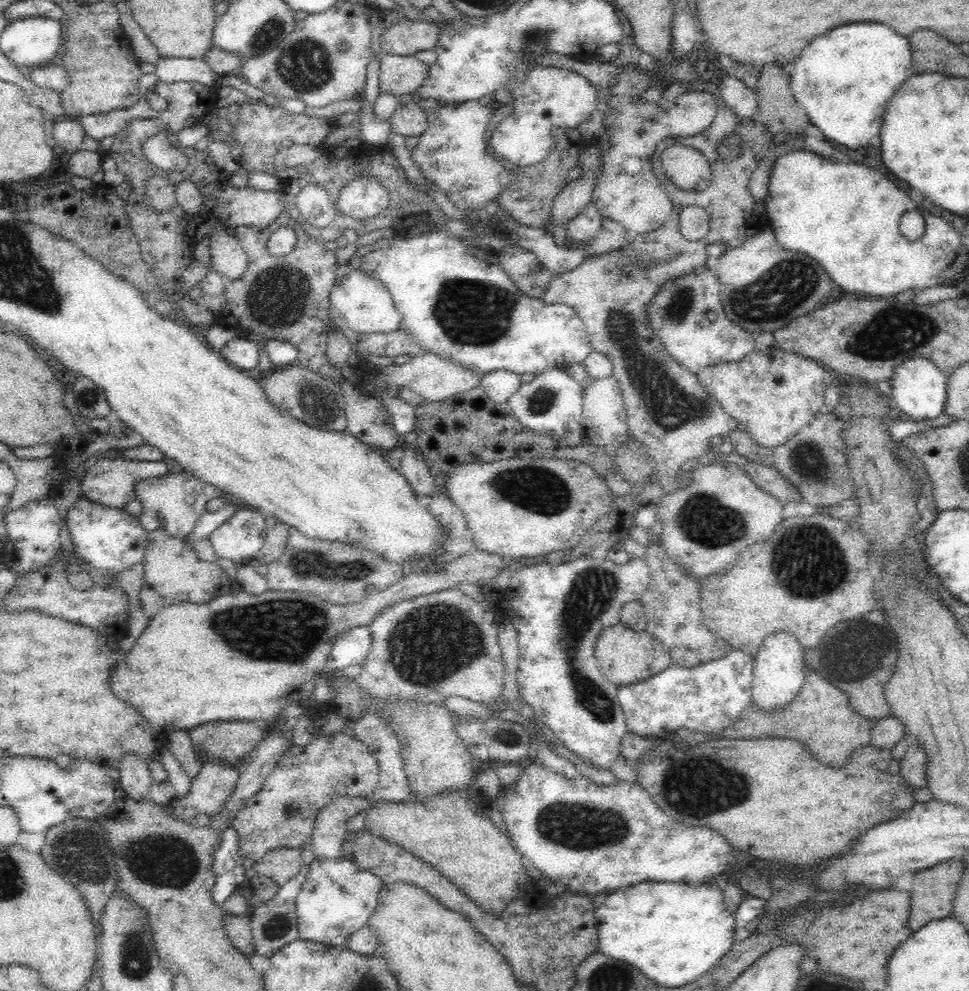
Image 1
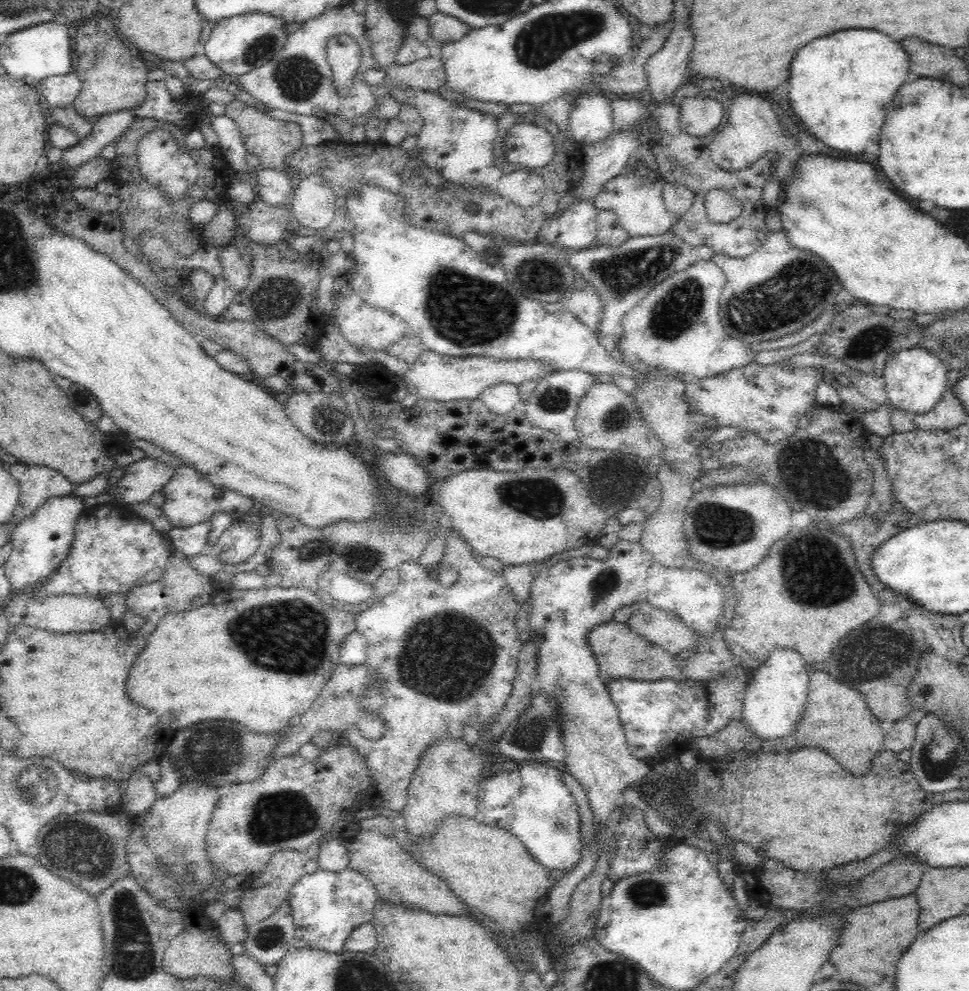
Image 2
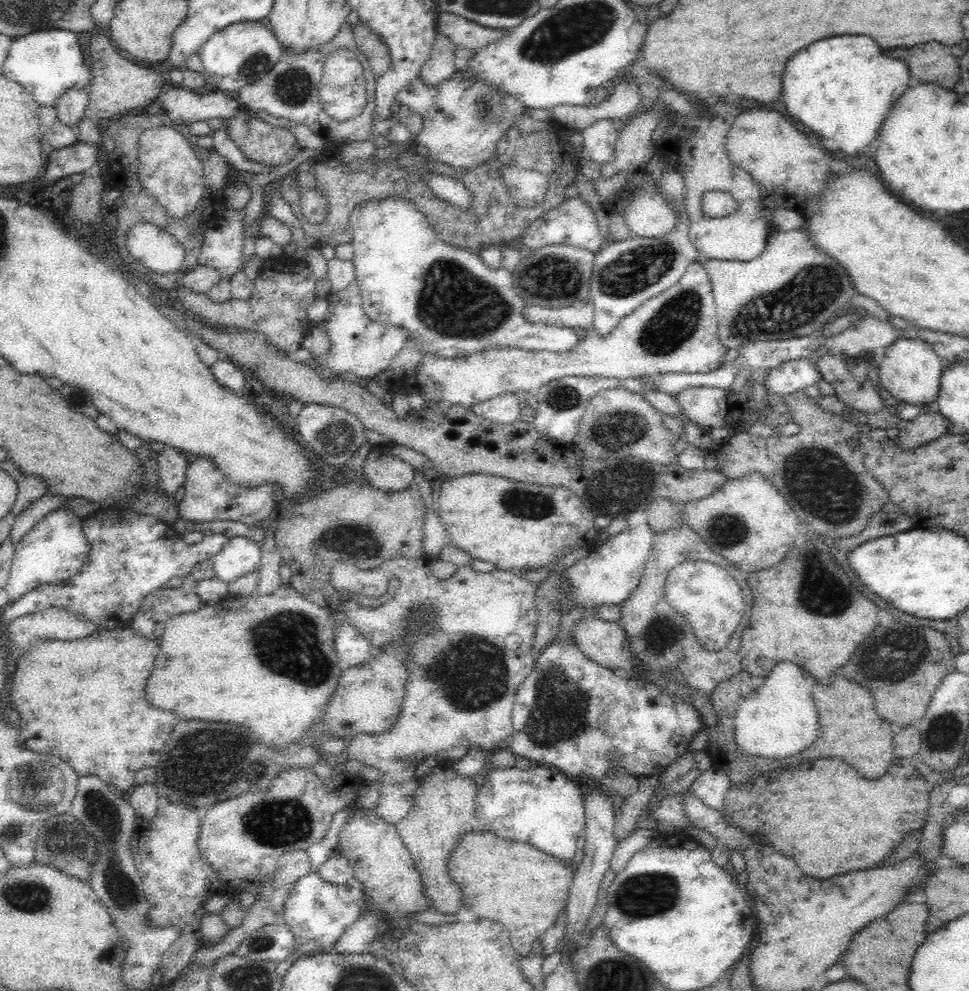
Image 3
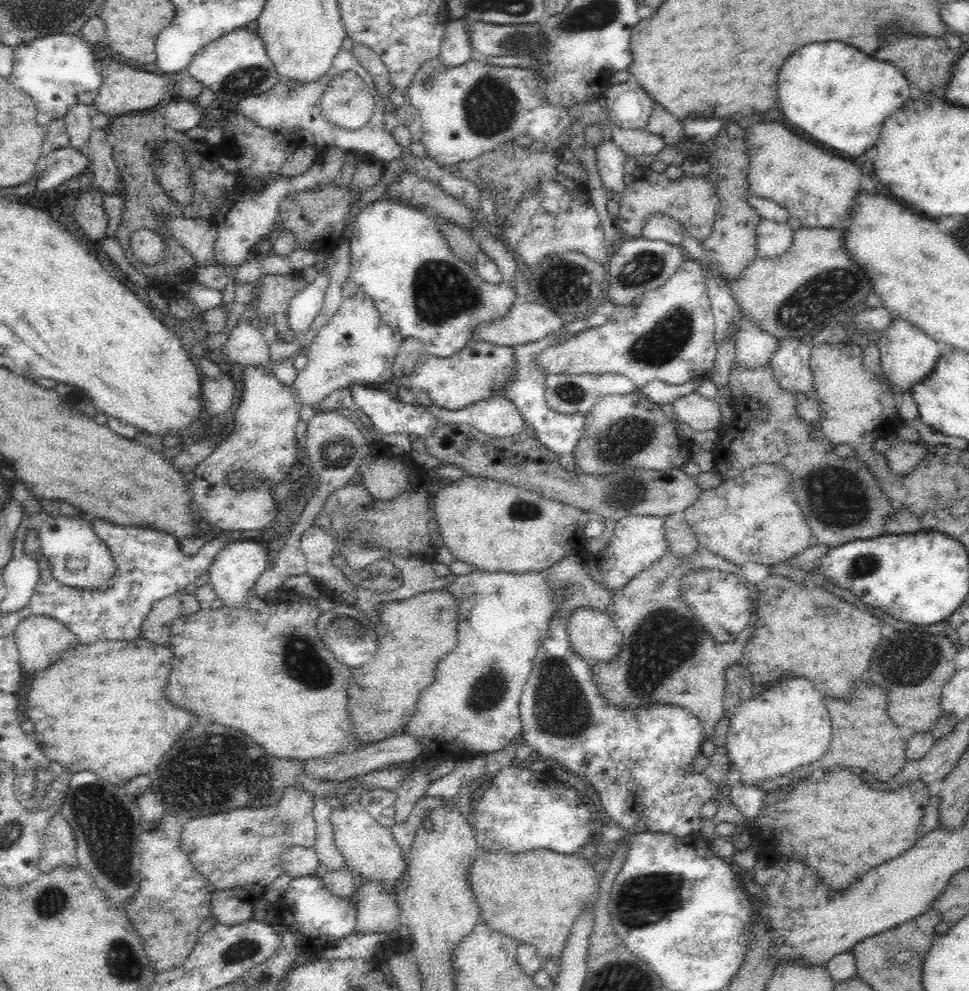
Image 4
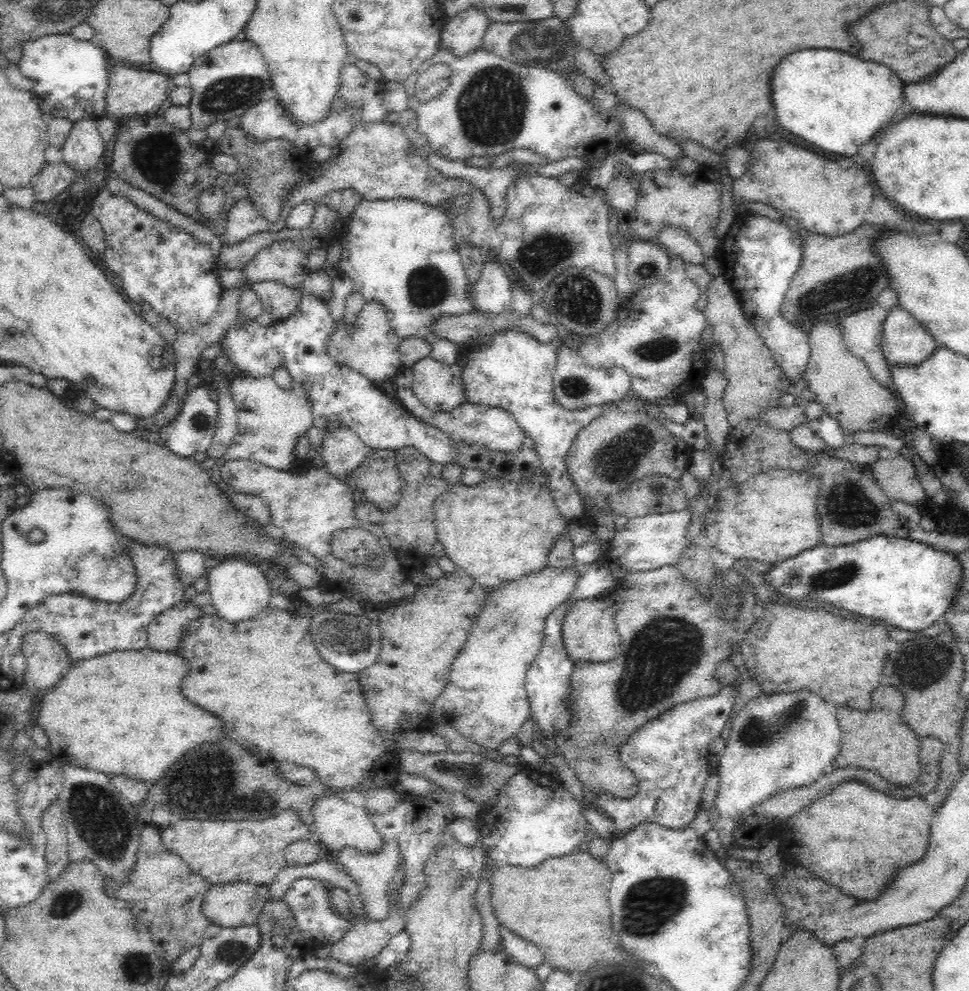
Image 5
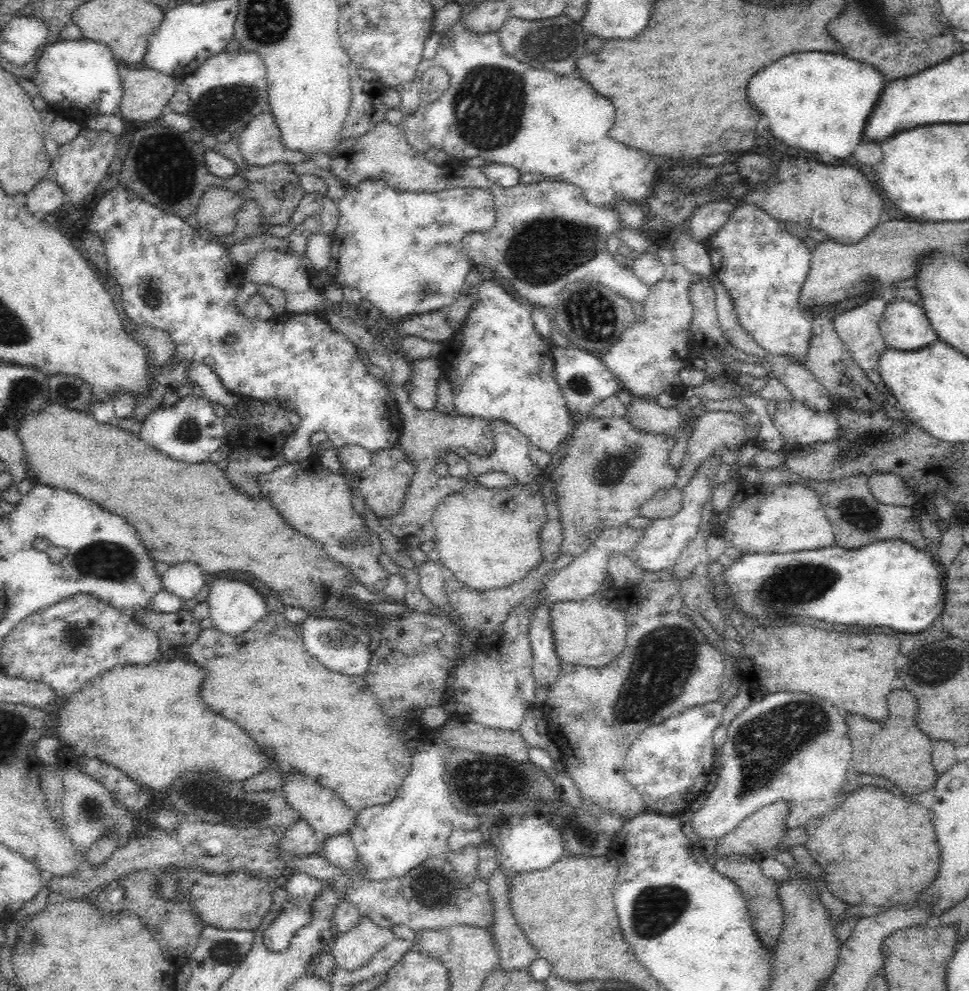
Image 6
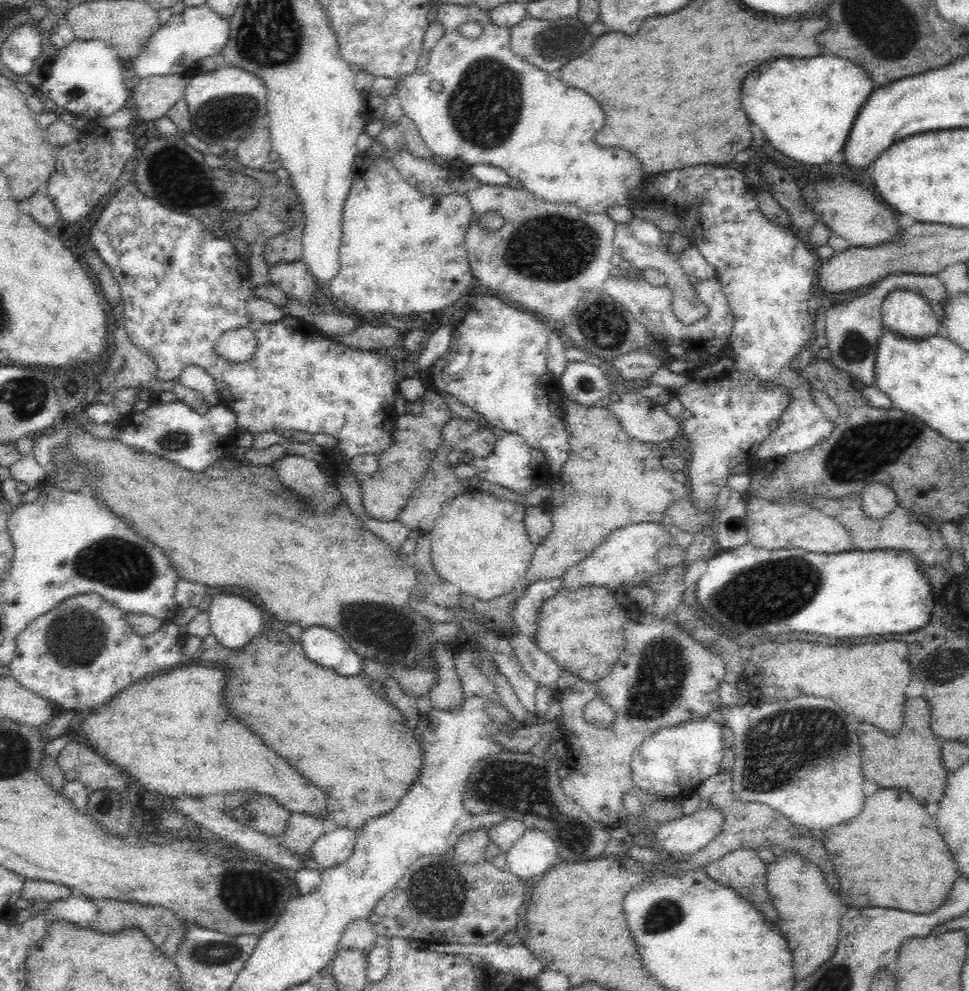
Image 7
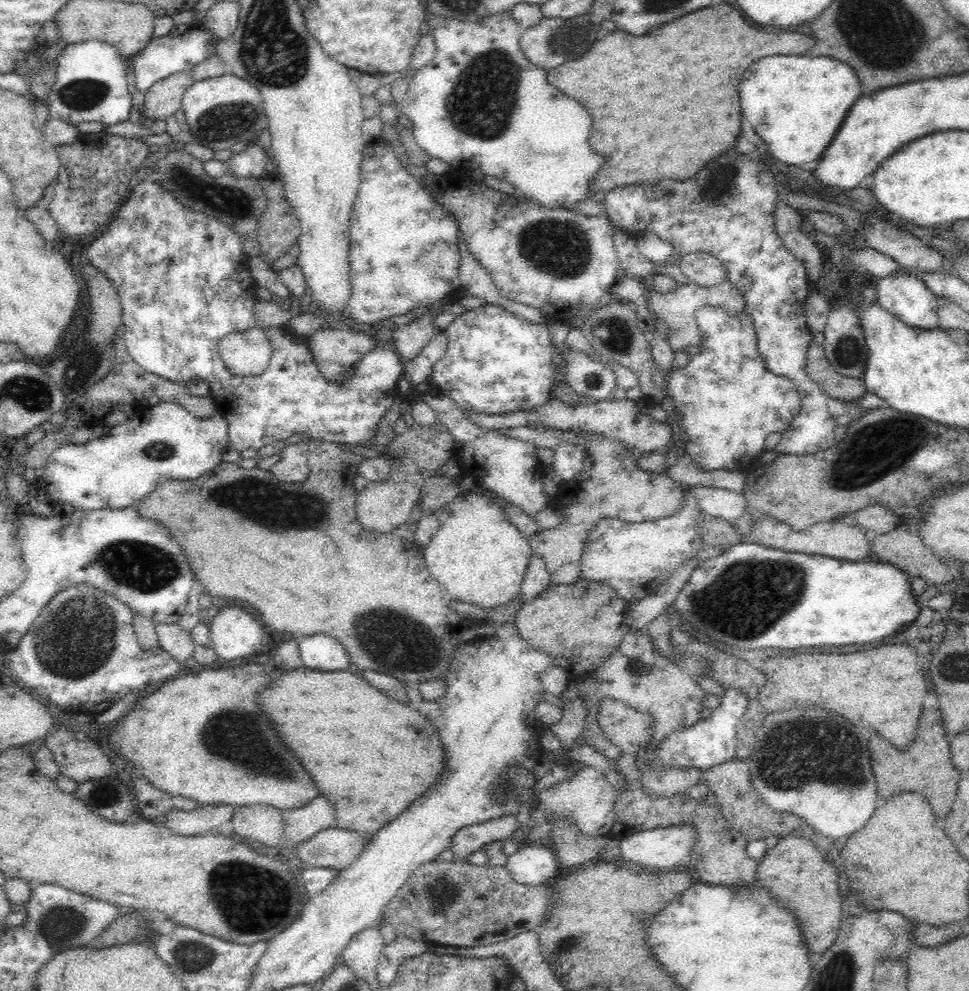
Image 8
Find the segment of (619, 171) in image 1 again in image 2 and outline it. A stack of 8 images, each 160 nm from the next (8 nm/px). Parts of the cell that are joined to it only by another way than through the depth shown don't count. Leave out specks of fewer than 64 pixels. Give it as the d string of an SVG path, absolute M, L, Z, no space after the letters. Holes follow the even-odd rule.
M688 97L680 108L680 127L686 135L707 136L721 124L723 104L712 98ZM632 157L618 176L612 177L602 186L592 203L598 210L611 210L616 214L617 222L632 237L664 234L675 222L675 216L665 205L657 171L648 168L641 158Z

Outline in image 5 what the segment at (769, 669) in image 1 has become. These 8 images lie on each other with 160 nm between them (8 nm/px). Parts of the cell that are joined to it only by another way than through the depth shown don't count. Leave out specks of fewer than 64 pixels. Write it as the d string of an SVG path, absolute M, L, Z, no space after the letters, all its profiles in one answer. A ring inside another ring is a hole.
M808 690L785 693L762 693L749 700L732 718L732 728L728 735L726 748L720 754L716 774L719 788L708 817L712 828L718 832L721 845L729 850L733 846L732 832L739 826L741 819L767 798L788 788L808 786L824 776L824 768L830 768L840 752L840 726L836 720L836 710L828 706L818 694Z

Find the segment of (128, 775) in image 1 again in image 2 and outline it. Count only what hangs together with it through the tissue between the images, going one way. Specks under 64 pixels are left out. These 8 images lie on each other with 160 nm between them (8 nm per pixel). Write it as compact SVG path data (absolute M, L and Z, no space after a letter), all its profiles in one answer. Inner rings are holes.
M139 770L134 771L121 789L121 803L124 808L136 816L142 816L150 810L157 798L155 783Z

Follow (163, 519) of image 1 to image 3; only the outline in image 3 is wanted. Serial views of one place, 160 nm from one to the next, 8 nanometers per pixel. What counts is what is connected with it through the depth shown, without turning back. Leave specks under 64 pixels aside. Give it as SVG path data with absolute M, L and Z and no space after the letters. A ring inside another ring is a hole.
M207 456L192 458L183 486L186 487L186 495L177 502L177 509L180 517L192 522L234 521L248 526L257 525L268 518L278 504L276 485L263 483L256 487L242 487L230 483L224 472L220 472L215 462Z

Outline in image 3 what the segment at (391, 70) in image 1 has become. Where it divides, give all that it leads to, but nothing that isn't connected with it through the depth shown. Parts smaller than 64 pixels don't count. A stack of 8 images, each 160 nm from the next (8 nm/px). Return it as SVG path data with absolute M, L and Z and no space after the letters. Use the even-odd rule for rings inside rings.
M438 33L430 60L420 70L420 78L430 86L438 86L458 72L460 46L450 41L448 35Z

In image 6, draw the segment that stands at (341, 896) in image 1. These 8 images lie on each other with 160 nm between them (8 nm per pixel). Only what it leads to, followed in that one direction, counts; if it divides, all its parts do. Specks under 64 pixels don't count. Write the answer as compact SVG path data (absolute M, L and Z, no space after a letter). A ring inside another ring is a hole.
M292 872L292 876L288 876L285 886L288 910L282 911L263 932L263 943L267 950L282 952L290 945L294 932L310 922L308 908L324 887L325 882L306 873Z

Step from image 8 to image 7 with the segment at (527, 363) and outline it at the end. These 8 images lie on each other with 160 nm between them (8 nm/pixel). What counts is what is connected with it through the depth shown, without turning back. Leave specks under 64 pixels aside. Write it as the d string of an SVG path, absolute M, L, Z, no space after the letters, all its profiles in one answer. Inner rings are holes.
M495 294L471 295L471 299L471 309L454 327L448 352L436 360L423 376L427 388L438 394L451 394L458 402L481 414L501 433L519 434L526 444L543 450L549 470L557 475L568 460L570 449L560 399L561 386L547 367L549 323Z

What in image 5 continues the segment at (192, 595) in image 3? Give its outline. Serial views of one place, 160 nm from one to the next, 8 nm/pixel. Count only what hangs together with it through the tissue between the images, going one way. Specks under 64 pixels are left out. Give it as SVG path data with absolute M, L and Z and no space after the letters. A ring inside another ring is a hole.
M183 601L160 613L147 628L149 647L156 651L177 652L184 627L204 612L191 601Z

